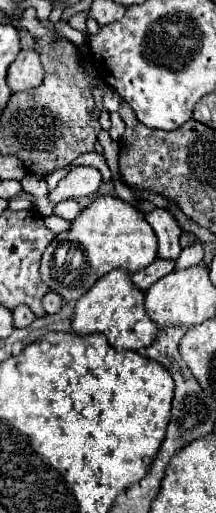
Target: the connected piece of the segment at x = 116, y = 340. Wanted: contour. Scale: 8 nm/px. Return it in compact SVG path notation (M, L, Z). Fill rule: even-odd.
M122 269L100 277L100 281L96 281L96 285L92 285L92 289L76 301L72 315L72 331L78 335L102 333L116 351L138 351L142 347L148 347L158 335L156 323L144 311L144 293L140 293L132 285L130 275Z

